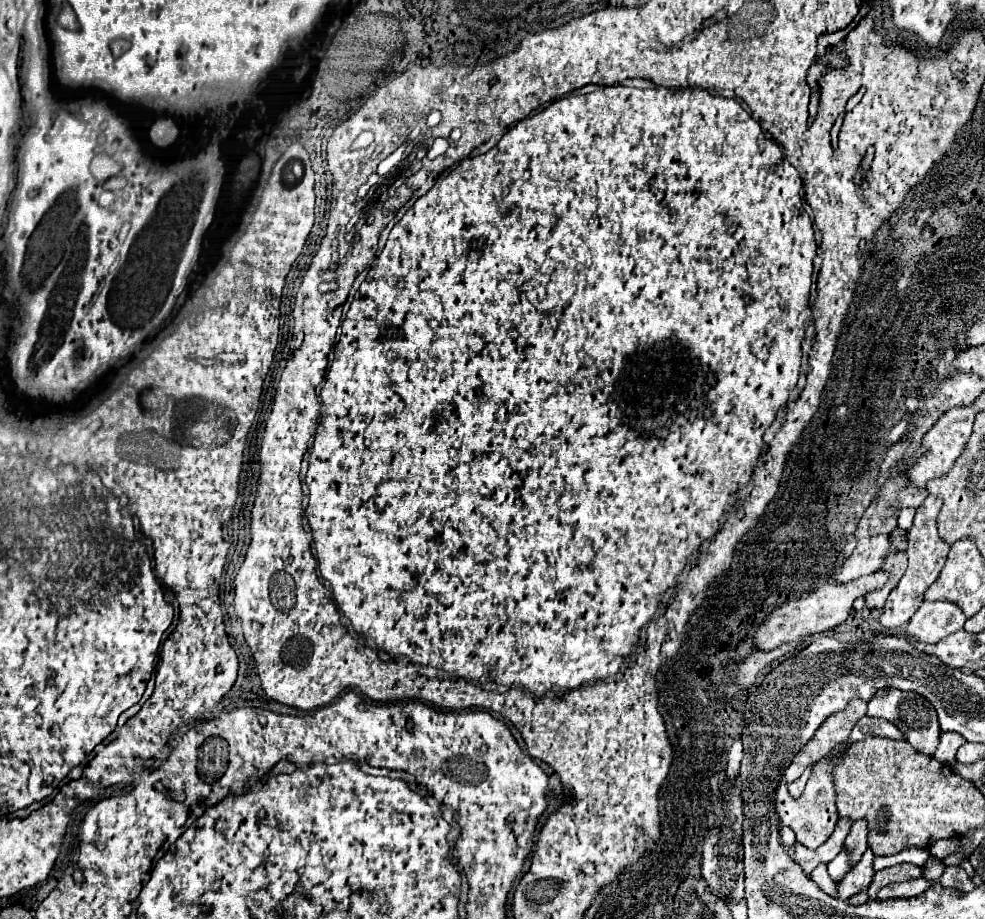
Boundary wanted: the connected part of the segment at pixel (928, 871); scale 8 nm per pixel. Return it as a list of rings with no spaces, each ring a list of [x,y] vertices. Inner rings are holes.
[[[930,857],[922,869],[924,869],[924,879],[928,879],[928,881],[938,881],[940,875],[942,875],[942,871],[944,871],[944,863],[942,863],[942,859]]]

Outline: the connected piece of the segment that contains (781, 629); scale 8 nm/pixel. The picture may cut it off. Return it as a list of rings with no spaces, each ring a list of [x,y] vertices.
[[[876,571],[872,575],[866,575],[866,577],[860,577],[856,581],[850,581],[846,585],[834,585],[834,583],[826,583],[822,587],[818,587],[816,591],[812,591],[808,597],[804,599],[794,599],[794,601],[786,601],[782,603],[780,607],[776,607],[764,621],[762,625],[758,627],[758,631],[754,633],[752,637],[752,645],[758,649],[758,651],[772,651],[776,647],[780,647],[782,643],[790,643],[790,641],[796,641],[804,635],[818,635],[818,633],[824,633],[840,623],[846,621],[850,609],[852,609],[852,601],[856,597],[864,597],[866,593],[874,591],[874,589],[880,589],[884,583],[888,581],[888,575],[884,571]]]

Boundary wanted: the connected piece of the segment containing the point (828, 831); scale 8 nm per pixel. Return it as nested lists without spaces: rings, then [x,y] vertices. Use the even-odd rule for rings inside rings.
[[[838,755],[836,759],[820,759],[820,763],[814,767],[814,773],[802,793],[802,797],[794,799],[788,795],[786,791],[786,781],[780,781],[778,787],[776,787],[776,815],[780,815],[780,823],[782,825],[788,825],[794,835],[796,835],[796,841],[802,843],[804,847],[808,849],[816,849],[820,847],[834,831],[836,827],[836,821],[838,821],[838,813],[836,813],[836,805],[834,805],[834,799],[836,799],[836,789],[834,789],[834,783],[832,783],[832,767],[834,763],[840,759],[842,755]]]

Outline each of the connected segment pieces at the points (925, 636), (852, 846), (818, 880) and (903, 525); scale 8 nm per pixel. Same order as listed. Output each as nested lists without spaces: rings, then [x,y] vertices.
[[[924,601],[908,623],[908,635],[918,643],[938,643],[946,635],[960,631],[964,621],[966,617],[960,607],[948,601]]]
[[[856,821],[856,823],[852,823],[852,827],[850,827],[850,831],[848,831],[848,837],[846,837],[846,841],[844,841],[844,851],[850,855],[848,857],[848,861],[850,861],[850,865],[854,867],[858,861],[860,861],[860,857],[862,857],[862,853],[866,851],[866,835],[868,835],[868,829],[866,829],[866,823],[864,821]]]
[[[820,863],[820,865],[810,873],[810,879],[812,879],[822,891],[826,891],[828,895],[832,895],[832,897],[836,895],[836,883],[830,879],[824,863]]]
[[[912,507],[902,509],[902,511],[900,511],[900,515],[898,515],[898,527],[900,527],[900,529],[906,529],[906,531],[908,531],[908,529],[910,529],[910,527],[912,527],[913,525],[915,513],[916,509]]]

